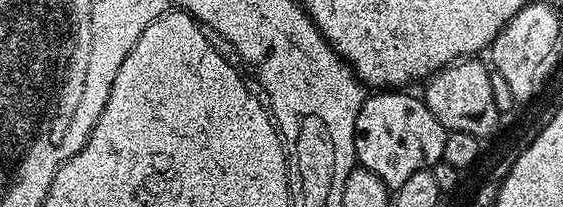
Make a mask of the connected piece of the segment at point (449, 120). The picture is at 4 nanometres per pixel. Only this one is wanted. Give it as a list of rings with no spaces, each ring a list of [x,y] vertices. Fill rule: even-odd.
[[[462,58],[446,68],[440,68],[424,81],[423,99],[426,106],[439,118],[449,132],[462,132],[478,138],[486,138],[497,128],[499,113],[495,98],[491,95],[490,69],[480,64],[477,58]]]

